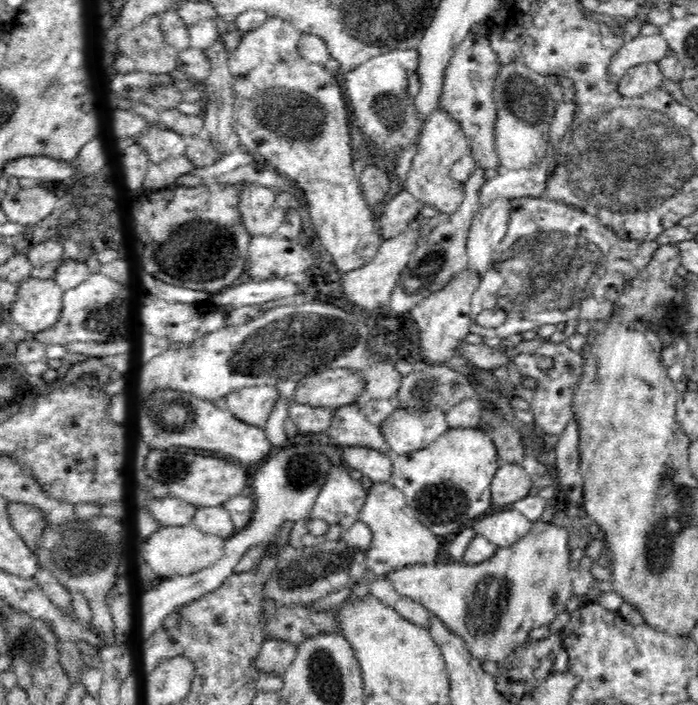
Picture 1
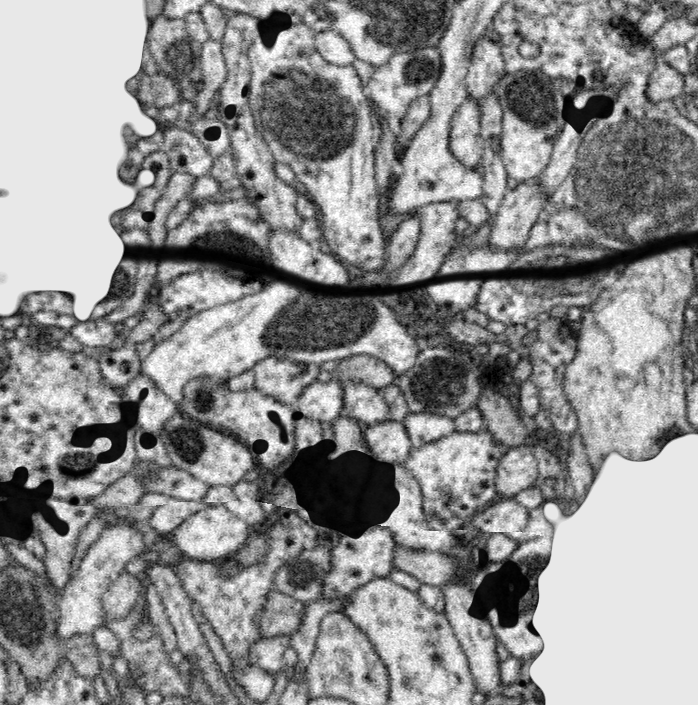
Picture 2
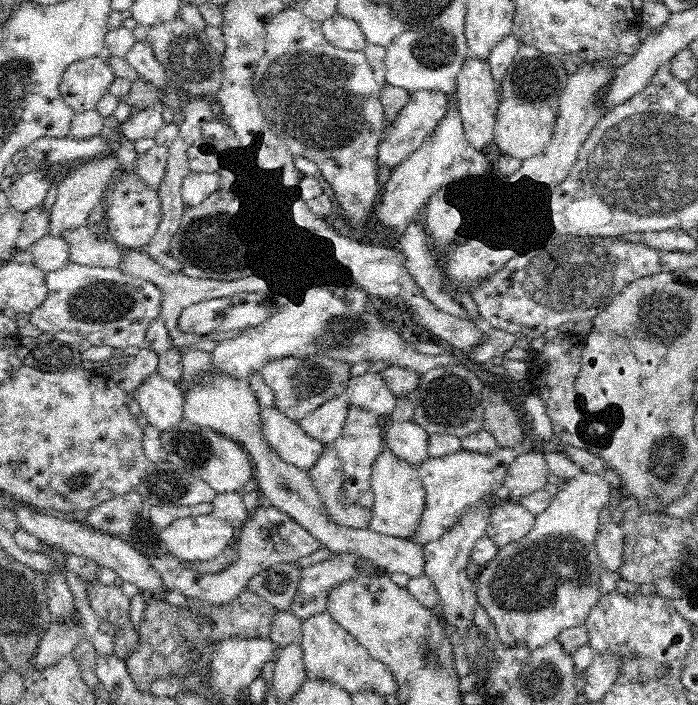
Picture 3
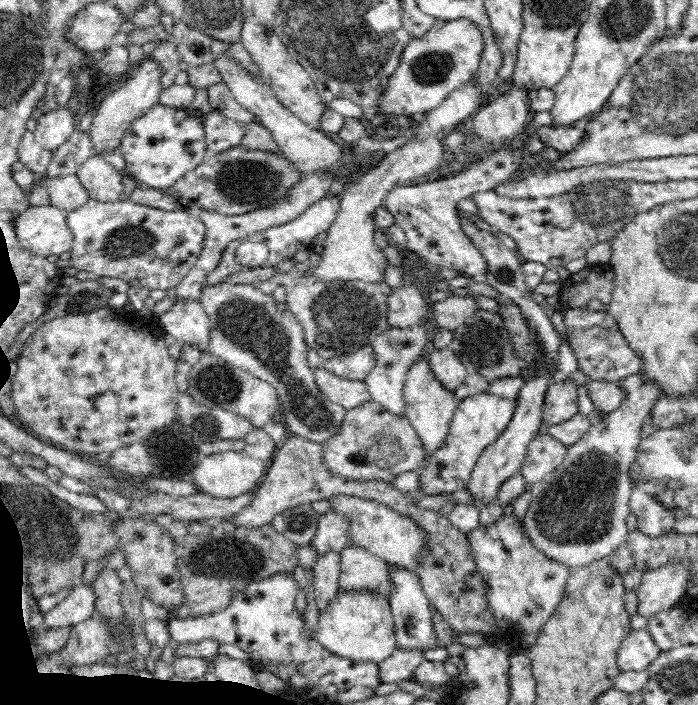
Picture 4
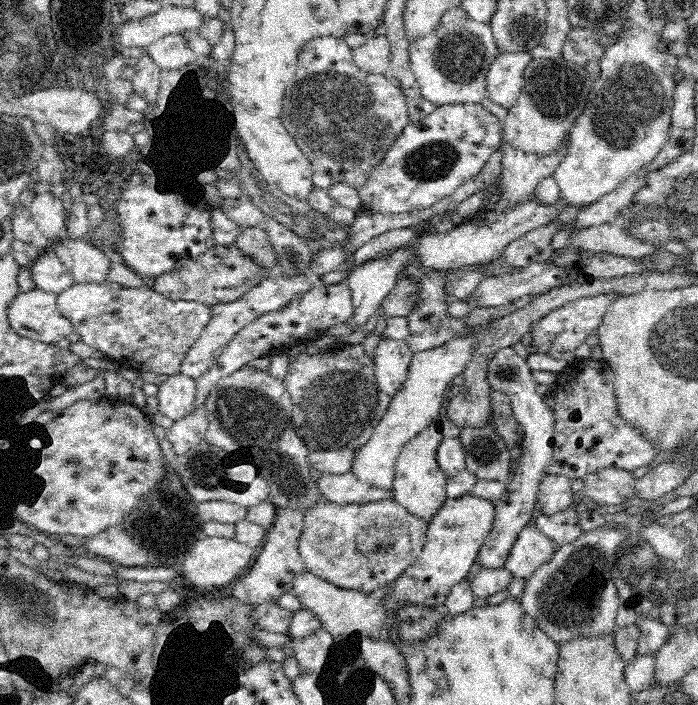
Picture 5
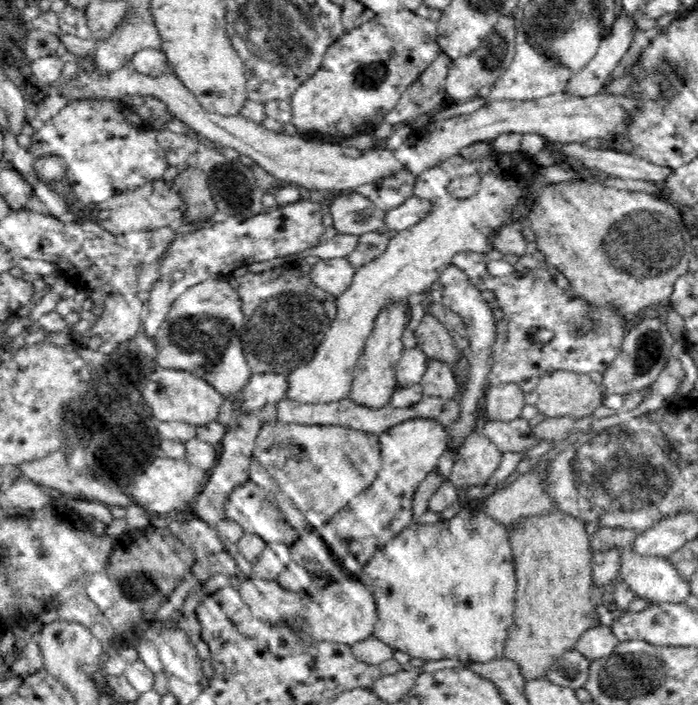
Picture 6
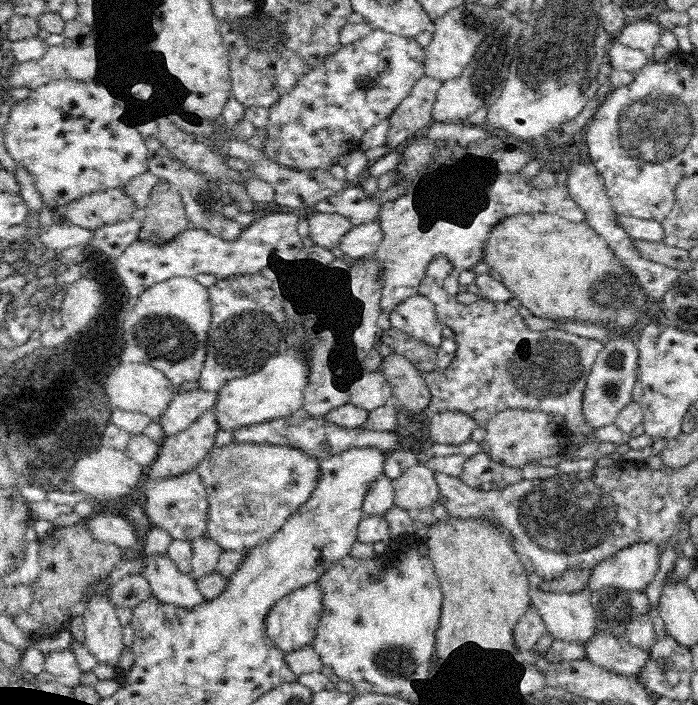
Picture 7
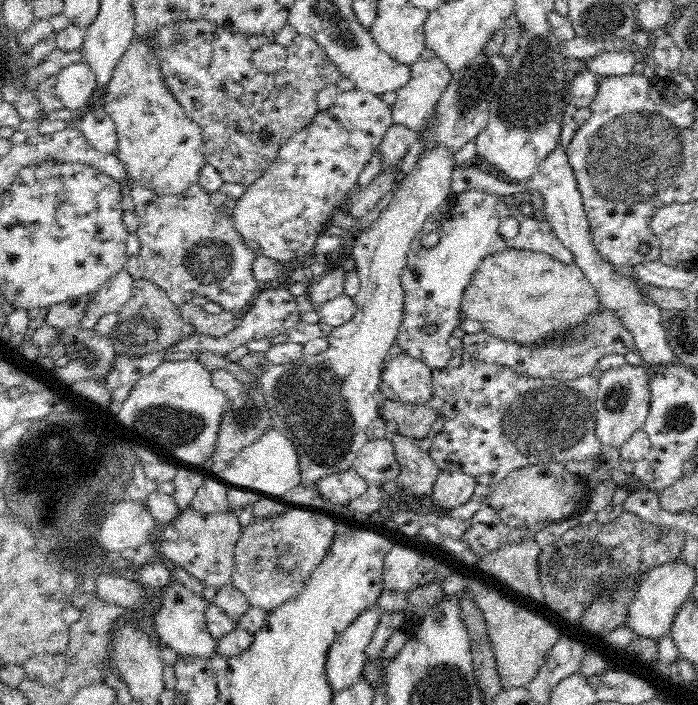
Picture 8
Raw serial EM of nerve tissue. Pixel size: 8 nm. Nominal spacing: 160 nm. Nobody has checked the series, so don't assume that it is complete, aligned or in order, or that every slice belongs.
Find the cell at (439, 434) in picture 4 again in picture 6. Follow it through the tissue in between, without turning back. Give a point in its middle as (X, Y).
(375, 377)

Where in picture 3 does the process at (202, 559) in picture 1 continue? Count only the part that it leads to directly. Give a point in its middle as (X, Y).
(198, 538)

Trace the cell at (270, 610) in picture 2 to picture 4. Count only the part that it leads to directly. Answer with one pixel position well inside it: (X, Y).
(214, 570)

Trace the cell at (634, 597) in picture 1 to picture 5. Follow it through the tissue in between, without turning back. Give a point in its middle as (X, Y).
(675, 355)

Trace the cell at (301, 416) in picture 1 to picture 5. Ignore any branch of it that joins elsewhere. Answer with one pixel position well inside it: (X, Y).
(339, 462)

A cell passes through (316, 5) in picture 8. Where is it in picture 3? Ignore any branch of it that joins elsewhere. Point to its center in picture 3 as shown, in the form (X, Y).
(429, 57)

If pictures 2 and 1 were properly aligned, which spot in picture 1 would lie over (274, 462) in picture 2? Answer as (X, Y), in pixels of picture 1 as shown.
(254, 475)

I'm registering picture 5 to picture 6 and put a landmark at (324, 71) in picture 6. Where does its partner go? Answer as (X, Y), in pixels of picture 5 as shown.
(383, 150)

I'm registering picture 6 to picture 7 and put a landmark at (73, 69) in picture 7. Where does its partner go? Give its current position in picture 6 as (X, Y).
(81, 77)

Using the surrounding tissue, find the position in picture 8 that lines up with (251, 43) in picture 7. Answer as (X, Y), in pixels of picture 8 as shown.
(227, 122)

